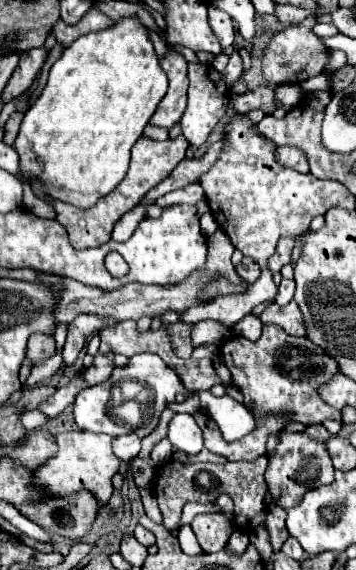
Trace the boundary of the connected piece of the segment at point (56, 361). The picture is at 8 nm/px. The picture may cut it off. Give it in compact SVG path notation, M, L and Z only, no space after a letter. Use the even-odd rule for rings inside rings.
M56 351L52 357L48 357L46 361L38 363L36 367L32 367L28 379L26 379L26 387L32 387L32 385L38 385L38 383L46 383L58 369L62 367L62 353Z

